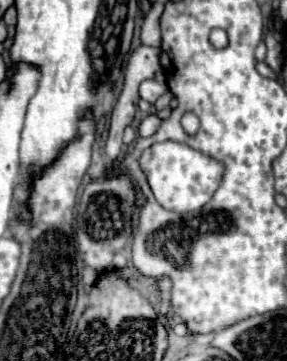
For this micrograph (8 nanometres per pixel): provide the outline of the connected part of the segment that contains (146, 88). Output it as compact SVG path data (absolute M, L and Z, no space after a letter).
M148 79L148 81L140 83L140 97L146 99L148 103L156 103L156 99L162 97L166 91L168 91L168 87L164 83L154 81L154 79Z

